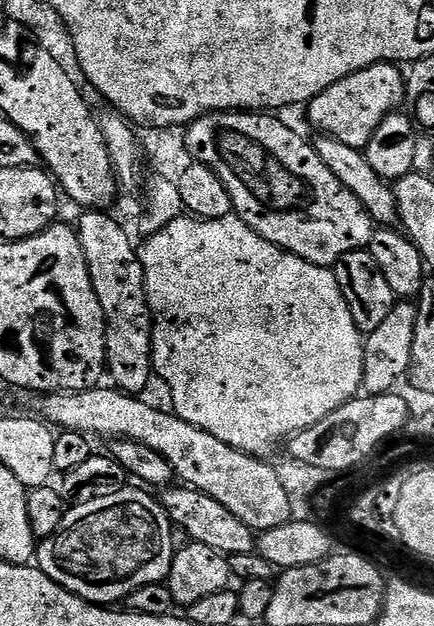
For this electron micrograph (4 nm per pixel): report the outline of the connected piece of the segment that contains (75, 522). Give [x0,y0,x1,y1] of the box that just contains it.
[37,486,177,605]

